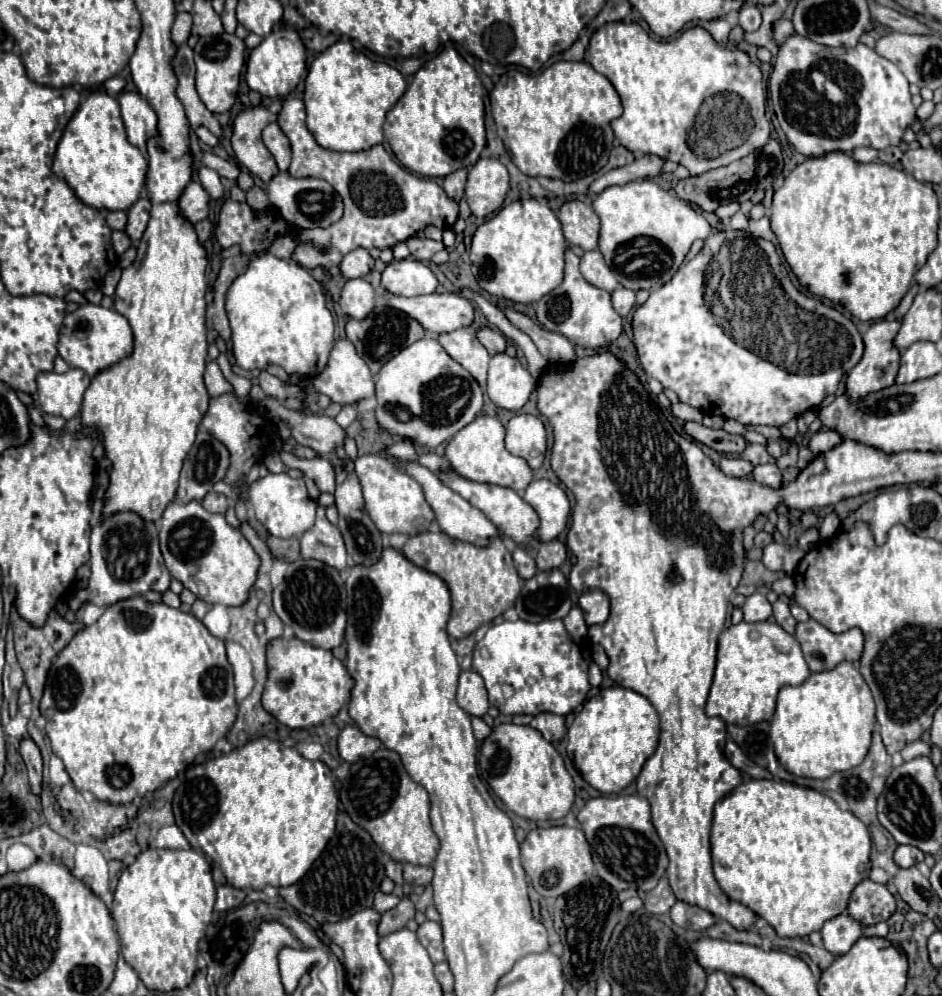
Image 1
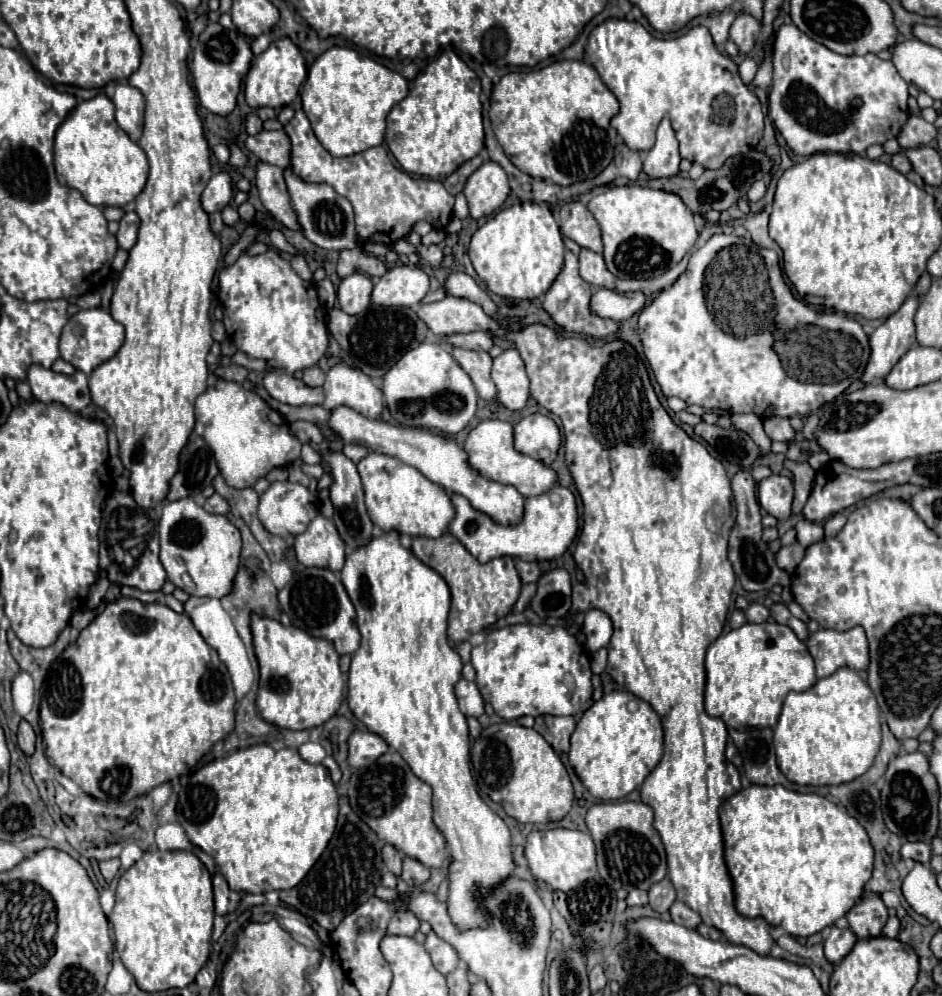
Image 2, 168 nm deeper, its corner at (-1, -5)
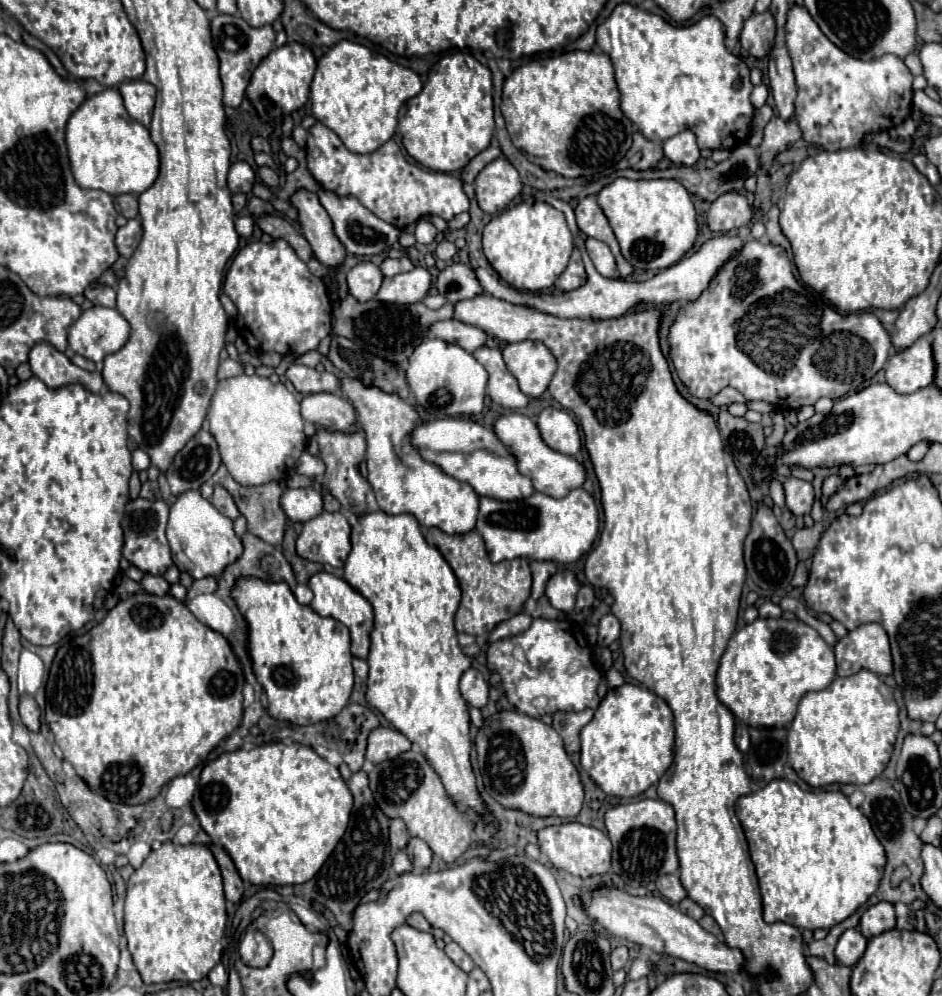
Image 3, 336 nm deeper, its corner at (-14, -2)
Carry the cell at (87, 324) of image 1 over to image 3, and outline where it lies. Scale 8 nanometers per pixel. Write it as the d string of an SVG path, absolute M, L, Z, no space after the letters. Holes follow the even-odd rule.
M91 307L69 329L69 347L95 363L119 351L129 339L129 323L111 307Z

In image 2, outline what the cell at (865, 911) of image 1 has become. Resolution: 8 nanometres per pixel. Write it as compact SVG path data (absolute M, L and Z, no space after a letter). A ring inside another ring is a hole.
M868 894L846 914L846 920L858 938L872 938L882 932L888 910L878 894Z

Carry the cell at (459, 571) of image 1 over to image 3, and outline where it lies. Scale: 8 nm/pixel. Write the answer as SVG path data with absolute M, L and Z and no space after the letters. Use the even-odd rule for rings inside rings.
M433 527L427 531L427 543L437 547L445 561L451 565L459 587L463 591L461 605L455 615L455 629L459 633L469 635L487 635L501 621L511 619L513 615L523 611L523 605L531 593L531 571L527 559L511 559L501 563L491 563L483 539L477 531L469 531L463 535L447 535L441 529Z

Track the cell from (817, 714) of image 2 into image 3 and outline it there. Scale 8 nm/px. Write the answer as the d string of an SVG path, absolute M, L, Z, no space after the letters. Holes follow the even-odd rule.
M871 671L835 677L823 691L807 693L789 725L789 765L811 787L831 783L863 785L883 773L899 731L897 705L887 685Z

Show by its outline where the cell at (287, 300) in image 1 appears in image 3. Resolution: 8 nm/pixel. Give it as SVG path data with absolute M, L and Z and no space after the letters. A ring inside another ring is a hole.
M275 239L271 245L261 241L245 245L225 275L223 291L239 311L237 329L241 337L255 351L303 355L317 349L331 335L331 299L327 287L283 239Z

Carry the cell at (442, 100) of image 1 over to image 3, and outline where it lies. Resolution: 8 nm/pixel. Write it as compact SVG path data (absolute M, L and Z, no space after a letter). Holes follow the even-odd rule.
M449 53L437 61L419 95L399 111L399 133L407 153L431 171L451 173L463 169L475 155L489 147L493 121L491 71L469 53Z

